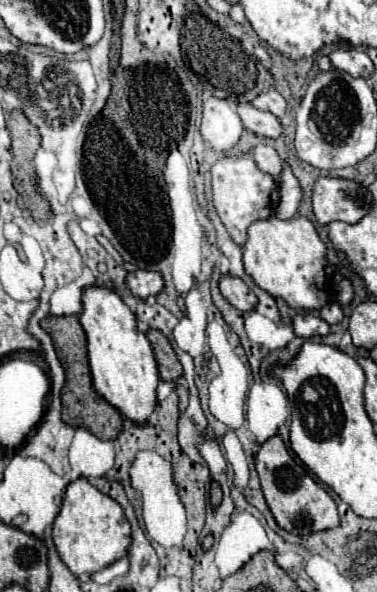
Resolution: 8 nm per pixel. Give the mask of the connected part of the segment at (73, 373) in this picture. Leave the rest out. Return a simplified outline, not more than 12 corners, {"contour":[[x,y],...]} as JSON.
{"contour":[[50,315],[66,371],[62,421],[116,439],[122,415],[92,389],[78,317]]}

